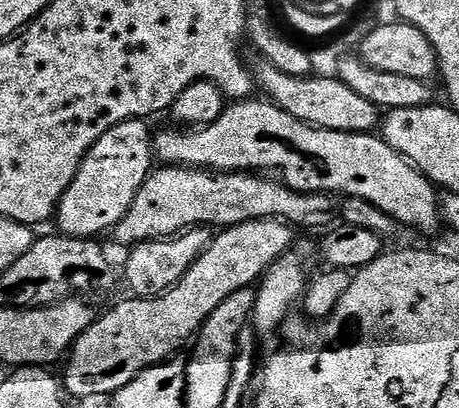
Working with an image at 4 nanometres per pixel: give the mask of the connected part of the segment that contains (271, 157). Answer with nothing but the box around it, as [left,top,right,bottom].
[154,99,441,233]

